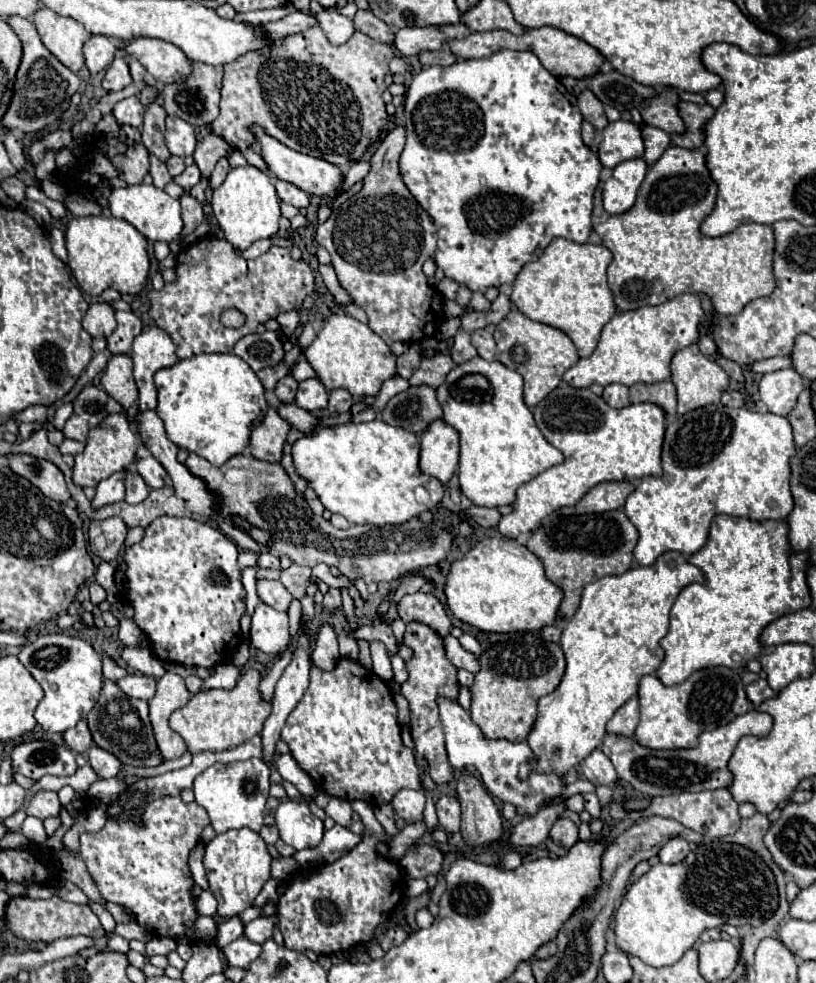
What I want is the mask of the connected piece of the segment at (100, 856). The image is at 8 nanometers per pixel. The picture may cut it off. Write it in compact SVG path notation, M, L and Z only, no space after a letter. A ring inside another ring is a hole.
M119 793L121 813L109 817L105 827L97 833L81 833L81 849L79 855L85 861L93 881L97 883L105 901L113 901L123 905L135 915L135 921L151 935L171 937L183 945L197 945L199 939L195 935L195 921L199 913L195 909L195 895L191 893L195 883L189 871L189 853L199 843L203 829L209 825L209 815L201 805L185 805L181 797L165 795L151 803L147 803L145 793ZM141 815L139 821L135 817Z

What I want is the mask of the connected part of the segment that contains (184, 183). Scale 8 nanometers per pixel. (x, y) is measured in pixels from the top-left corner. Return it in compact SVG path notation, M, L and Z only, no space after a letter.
M193 163L193 165L189 165L189 167L185 169L185 173L181 173L181 177L177 177L175 181L177 181L181 187L191 189L191 187L195 187L195 185L199 183L199 179L201 179L201 171L199 171L199 167Z

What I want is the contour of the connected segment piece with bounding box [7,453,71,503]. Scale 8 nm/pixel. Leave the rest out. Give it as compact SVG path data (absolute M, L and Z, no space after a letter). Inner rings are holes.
M7 455L9 469L19 477L25 477L33 485L41 489L41 493L53 501L65 503L71 495L67 491L63 473L57 465L45 459L37 459L33 455Z

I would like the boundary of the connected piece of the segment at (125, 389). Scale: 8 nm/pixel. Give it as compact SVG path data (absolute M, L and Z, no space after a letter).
M113 355L101 375L101 387L109 397L121 403L123 409L131 409L137 401L137 385L133 379L133 361L129 355Z

